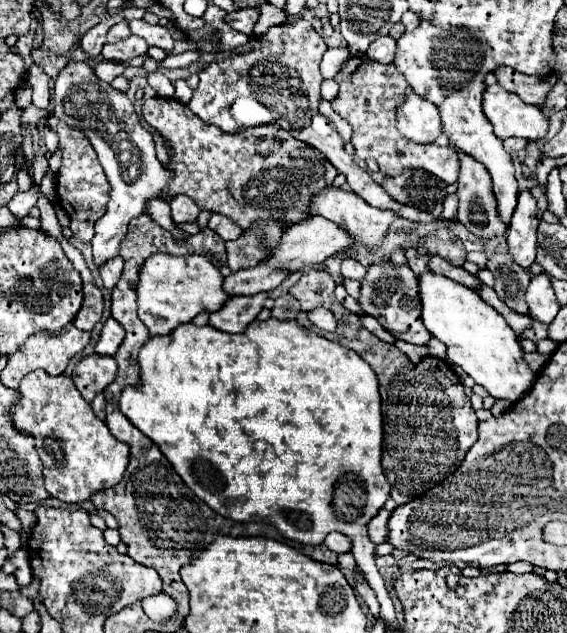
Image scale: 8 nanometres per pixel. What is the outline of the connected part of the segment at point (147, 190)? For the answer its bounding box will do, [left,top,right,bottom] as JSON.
[47,62,173,266]

